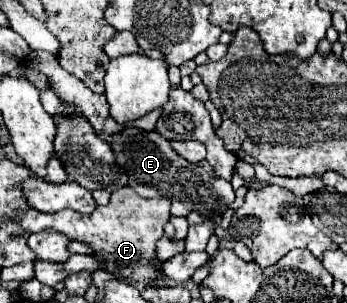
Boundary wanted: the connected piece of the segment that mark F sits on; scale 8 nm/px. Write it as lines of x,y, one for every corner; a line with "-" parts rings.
125,187
111,195
109,205
97,207
89,215
81,215
71,209
63,209
63,211
47,215
47,213
39,213
37,209
29,209
19,221
21,221
21,227
31,233
53,227
65,233
73,241
91,245
95,249
95,257
107,263
109,273
117,275
119,279
131,279
137,283
153,285
157,281
157,275
161,273
161,265
155,267
155,261
157,261
155,243
163,235
163,225
171,217
169,207
171,207
169,197
143,199
131,187

